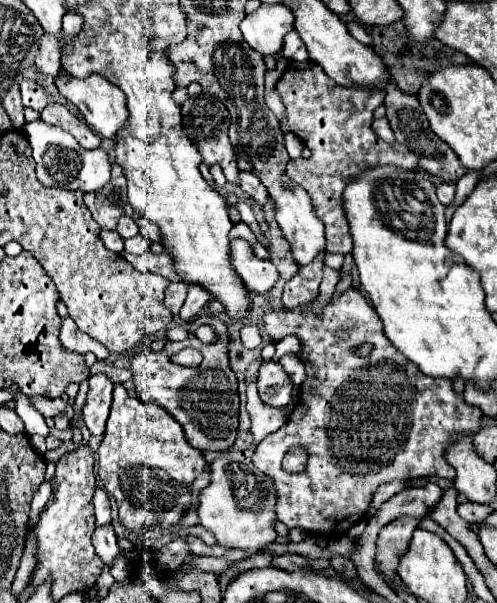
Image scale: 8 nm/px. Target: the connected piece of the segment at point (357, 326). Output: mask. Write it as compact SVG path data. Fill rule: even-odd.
M351 288L339 300L329 302L321 316L315 316L309 306L301 306L295 310L283 308L279 312L269 312L263 316L263 322L265 330L275 342L287 334L295 334L305 344L303 354L299 356L307 370L307 380L301 386L301 400L305 402L297 404L289 416L289 422L277 432L269 434L253 454L253 464L275 482L275 512L279 522L283 522L287 528L301 528L313 534L323 534L325 530L329 536L341 536L355 522L363 520L375 490L383 482L407 482L421 476L455 480L455 470L445 460L445 450L455 440L459 442L473 436L481 428L481 410L467 406L463 396L453 392L451 382L427 380L427 376L423 376L415 364L407 362L407 358L387 340L377 312L359 290ZM363 342L373 346L373 352L367 358L359 358L351 352L353 346ZM293 446L301 446L309 454L307 468L301 474L287 474L281 468L281 460Z

